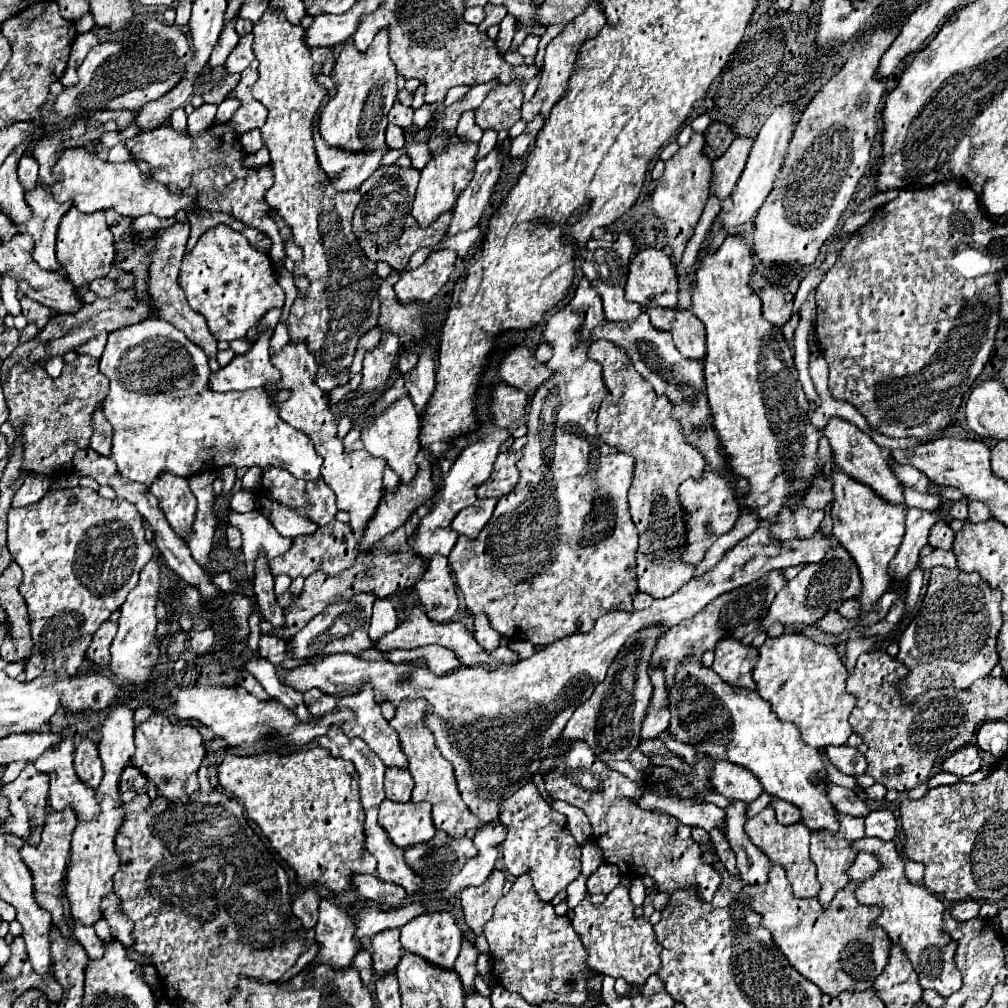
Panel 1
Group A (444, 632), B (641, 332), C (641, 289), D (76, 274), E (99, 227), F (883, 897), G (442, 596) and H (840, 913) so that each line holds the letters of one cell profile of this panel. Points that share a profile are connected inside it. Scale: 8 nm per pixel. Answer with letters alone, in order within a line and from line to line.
A
B
C
D E
F
G
H

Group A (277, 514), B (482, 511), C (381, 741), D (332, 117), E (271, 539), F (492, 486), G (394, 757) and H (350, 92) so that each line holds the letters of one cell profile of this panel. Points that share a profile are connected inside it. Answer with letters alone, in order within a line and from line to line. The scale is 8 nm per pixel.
A
B
C G
D H
E
F

